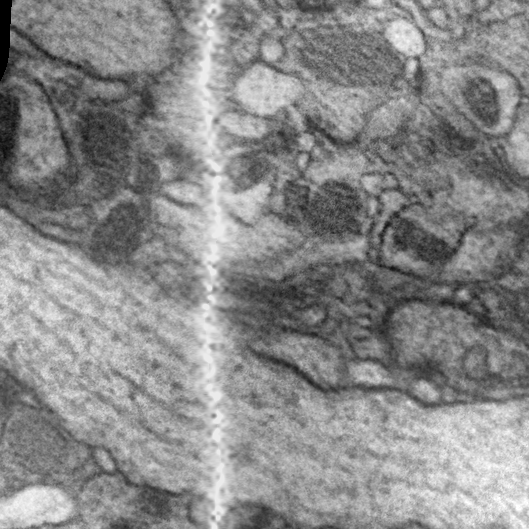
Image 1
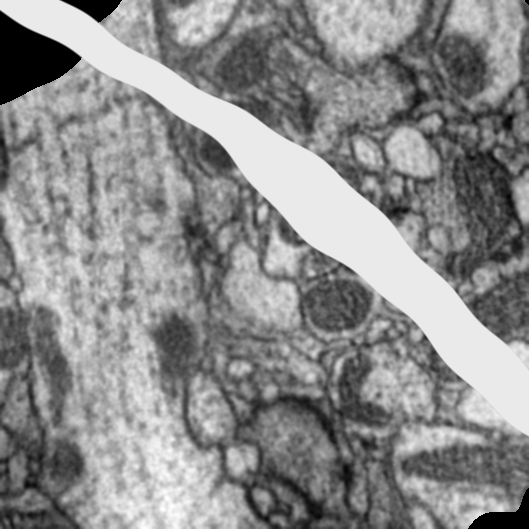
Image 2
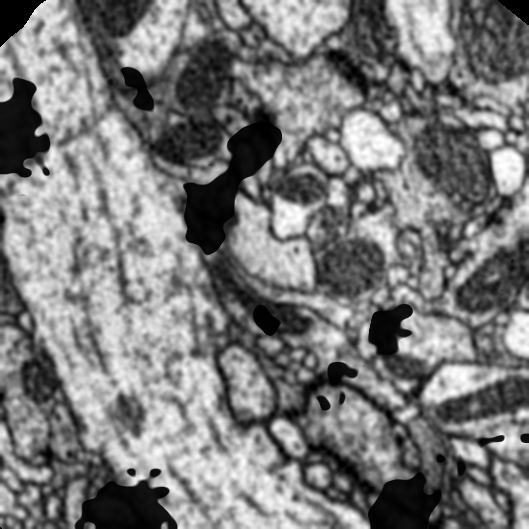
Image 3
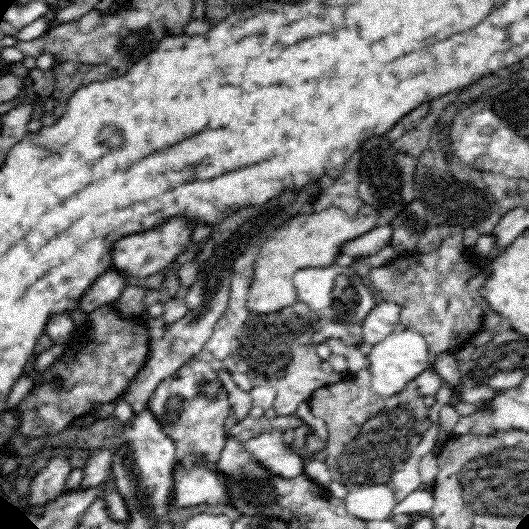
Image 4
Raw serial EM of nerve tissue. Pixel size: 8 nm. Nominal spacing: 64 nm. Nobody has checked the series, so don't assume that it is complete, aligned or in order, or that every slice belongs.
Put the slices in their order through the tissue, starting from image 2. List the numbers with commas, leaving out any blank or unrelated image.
2, 3, 4, 1

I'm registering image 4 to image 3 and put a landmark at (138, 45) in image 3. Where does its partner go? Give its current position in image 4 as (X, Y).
(478, 127)

